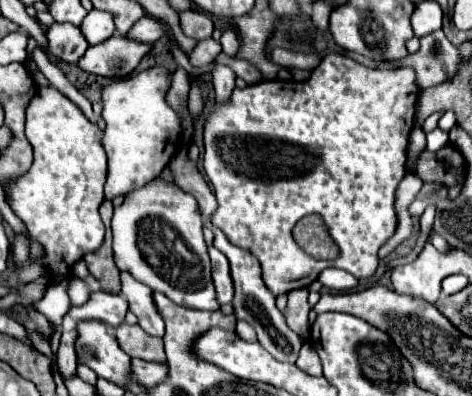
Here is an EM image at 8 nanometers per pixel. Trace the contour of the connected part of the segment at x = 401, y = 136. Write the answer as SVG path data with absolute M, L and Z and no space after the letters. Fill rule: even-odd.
M328 54L312 70L310 80L306 80L306 82L262 80L262 82L246 86L246 88L234 88L230 100L228 102L218 102L214 106L214 110L206 116L206 120L204 120L204 172L206 172L208 180L210 180L210 184L214 186L214 194L216 194L216 200L218 200L218 208L210 216L210 222L216 228L220 228L232 244L252 252L258 258L258 262L262 266L262 280L264 280L266 288L270 288L270 292L276 298L282 296L282 294L288 294L288 292L292 292L296 288L308 288L318 278L318 274L324 268L330 268L330 266L342 268L342 270L350 272L352 276L356 276L358 280L374 276L374 272L378 268L378 248L394 234L394 228L396 228L394 192L396 192L396 188L398 188L398 184L400 184L400 180L404 178L404 172L406 172L404 170L406 144L408 144L408 134L412 130L416 98L418 98L418 88L414 84L414 70L412 68L370 70L370 68L364 68L364 66L356 64L348 56ZM308 214L318 214L324 220L324 226L326 226L330 238L334 240L334 244L340 246L340 254L334 260L314 260L312 256L302 252L298 248L298 244L294 242L292 228L300 218L304 218Z

